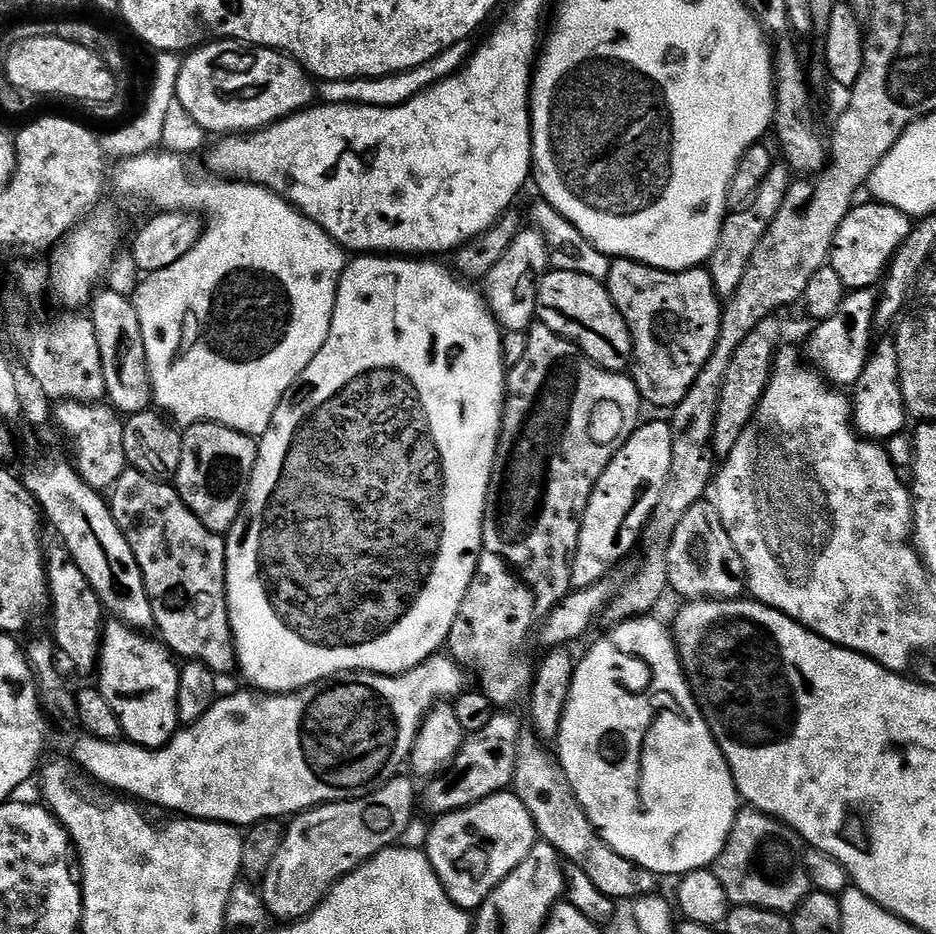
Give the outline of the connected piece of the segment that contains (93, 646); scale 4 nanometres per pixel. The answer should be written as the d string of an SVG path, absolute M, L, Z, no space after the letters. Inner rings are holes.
M63 555L51 557L48 569L50 589L50 616L56 619L56 644L63 655L72 659L79 668L97 667L102 645L102 633L106 627L106 611L98 594L79 566ZM105 618L105 620L104 620Z

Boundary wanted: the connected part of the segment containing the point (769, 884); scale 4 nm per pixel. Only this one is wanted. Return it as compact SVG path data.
M751 806L741 807L736 813L736 821L732 833L728 835L726 846L714 865L718 882L722 882L728 895L729 905L752 906L785 914L795 912L797 906L814 891L812 880L808 876L808 868L804 864L805 853L800 852L800 848L802 849L801 837L796 835L789 824L783 824L764 812L757 812Z

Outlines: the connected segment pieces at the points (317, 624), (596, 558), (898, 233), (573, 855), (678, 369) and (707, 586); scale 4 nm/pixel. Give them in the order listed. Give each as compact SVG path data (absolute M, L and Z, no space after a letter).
M360 254L360 255L357 255L357 256L356 256L356 257L355 257L355 258L352 258L352 259L349 259L349 260L348 260L348 261L347 261L347 264L346 264L346 269L345 269L345 271L344 271L344 277L343 277L343 279L341 279L341 280L340 280L340 290L339 290L339 294L338 294L338 295L337 295L337 296L336 296L336 310L335 310L335 312L334 312L334 314L333 314L333 315L332 315L332 330L331 330L331 332L330 332L330 334L329 334L329 335L328 335L328 341L326 341L326 343L325 343L325 344L324 344L324 346L323 346L323 348L322 348L322 350L321 350L321 351L320 351L320 353L318 353L318 355L317 355L317 356L316 356L316 357L315 357L315 358L314 358L314 362L312 362L312 363L311 363L311 364L310 364L310 366L309 366L309 367L308 367L308 369L306 369L306 370L305 370L305 372L304 372L304 374L303 374L303 377L302 377L302 384L305 384L305 388L304 388L304 393L302 393L302 394L301 394L301 396L300 396L300 397L298 397L298 398L297 398L297 400L296 400L296 401L294 401L294 402L293 402L293 404L291 404L291 402L285 402L285 403L283 403L283 404L281 404L281 406L280 406L280 408L279 408L279 410L278 410L278 411L276 411L276 416L275 416L275 417L274 417L274 419L273 419L273 420L272 420L272 426L271 426L271 428L269 428L269 429L268 429L268 431L267 431L267 432L265 432L265 433L264 433L264 435L263 435L263 436L261 436L261 437L259 437L259 440L258 440L258 447L259 447L259 449L260 449L260 457L259 457L259 458L257 458L257 459L256 459L256 465L255 465L255 466L254 466L254 470L253 470L253 471L252 471L252 478L251 478L251 480L249 480L249 481L248 481L248 483L247 483L247 485L246 485L246 499L245 499L245 501L244 501L244 503L243 503L243 505L242 505L242 512L243 512L243 515L244 515L244 516L245 516L245 517L246 517L246 520L247 520L247 516L248 516L248 529L246 529L246 530L245 530L245 532L244 532L244 541L242 541L242 542L241 542L241 544L240 544L240 545L236 545L236 544L232 544L232 543L229 543L229 544L228 544L228 545L227 545L227 548L226 548L226 567L227 567L227 569L228 569L228 594L227 594L227 597L228 597L228 623L229 623L229 625L230 625L230 632L231 632L231 635L232 635L232 636L233 636L233 637L234 637L234 643L235 643L235 645L236 645L236 651L237 651L237 653L238 653L238 672L241 672L241 674L242 674L242 675L244 675L244 676L245 676L245 678L246 678L246 679L248 679L248 680L249 680L249 682L250 682L250 683L252 683L252 684L253 684L253 686L252 686L252 685L251 685L251 687L252 687L252 688L253 688L253 689L256 689L256 690L259 690L259 691L260 691L260 692L261 692L261 693L264 693L264 694L283 694L283 693L285 693L285 692L294 692L294 691L297 691L297 690L299 690L299 689L302 689L302 688L307 688L307 687L308 687L308 685L310 685L310 684L318 684L318 683L321 683L321 682L323 682L323 681L325 681L325 680L330 680L330 679L333 679L333 678L335 678L335 677L337 677L337 676L339 676L339 675L340 675L340 673L342 673L342 672L383 672L383 673L385 673L385 674L399 674L399 673L402 673L402 672L409 672L409 670L410 670L410 669L412 669L412 668L419 668L419 667L420 667L420 665L421 665L421 664L423 664L423 663L424 663L424 661L425 661L425 660L427 660L427 659L428 659L428 657L430 657L430 656L434 656L434 655L437 655L437 653L439 653L439 652L440 652L440 651L441 651L441 649L443 649L443 648L444 648L444 647L445 647L445 644L446 644L446 641L447 641L447 639L448 639L448 636L449 636L449 635L450 635L450 633L452 633L452 626L453 626L453 624L455 624L455 623L456 623L456 621L457 621L457 619L458 619L458 617L459 617L459 614L460 614L460 607L462 607L462 605L463 605L463 604L464 604L464 595L465 595L465 593L466 593L466 592L467 592L467 591L468 591L468 588L469 588L469 585L470 585L470 584L472 584L472 583L473 583L473 580L474 580L474 577L472 577L472 575L474 575L474 574L475 574L475 572L476 572L476 575L477 575L477 572L478 572L478 569L479 569L479 568L480 568L480 567L481 567L481 564L482 564L482 556L481 556L481 560L480 560L480 551L482 551L482 550L483 550L483 548L484 548L484 515L486 515L486 514L487 514L487 512L488 512L488 491L490 491L490 490L491 490L491 488L492 488L492 471L494 471L494 470L495 470L495 468L496 468L496 451L498 451L498 450L499 450L499 448L500 448L500 427L502 427L502 426L503 426L503 424L504 424L504 400L505 400L505 404L506 404L506 364L505 364L505 368L504 368L504 336L505 336L505 333L504 333L504 332L503 332L503 331L502 331L502 325L501 325L501 323L500 323L500 321L499 321L499 320L497 320L497 319L496 319L496 317L495 317L495 316L493 316L493 314L492 314L492 309L491 309L491 308L489 308L489 307L488 307L488 302L487 302L487 299L485 299L485 297L484 297L484 296L483 296L483 295L481 295L481 293L480 293L480 292L479 292L479 291L477 291L477 289L476 289L476 292L477 292L477 293L476 293L476 292L475 292L475 290L474 290L474 289L472 289L472 288L475 288L475 287L473 287L473 285L472 285L472 284L471 284L471 283L468 283L468 282L465 282L465 281L464 281L464 280L463 280L463 279L461 279L461 277L460 277L460 276L459 276L459 275L456 275L456 274L454 274L454 272L453 272L453 269L452 269L452 268L451 268L451 267L449 267L449 269L448 269L448 268L447 268L447 266L446 266L446 265L444 265L444 264L435 264L435 262L434 262L434 261L432 261L432 260L435 260L435 259L432 259L432 258L405 258L405 257L404 257L404 256L403 256L403 255L400 255L400 254Z
M660 420L641 423L631 438L616 451L602 478L592 491L580 527L580 544L572 561L572 574L577 589L599 584L604 575L641 539L644 526L658 506L660 495L672 474L674 431Z
M879 202L857 203L852 211L846 214L836 231L836 243L832 249L830 266L838 270L838 278L842 278L845 289L875 289L885 278L893 257L914 227L913 217L906 215L889 204Z
M525 747L516 762L514 791L526 810L530 810L539 839L556 848L565 861L577 864L601 897L607 897L612 902L632 902L657 891L658 878L654 873L637 868L634 862L619 856L600 837L553 753L551 756L540 748Z
M616 258L611 261L611 272L606 283L616 309L628 323L632 335L634 379L641 401L645 405L653 404L656 408L679 409L718 342L722 300L712 281L711 271L701 266L689 268L686 272L667 272L661 268L651 268L649 264L640 264L637 260Z
M699 500L674 530L666 544L668 580L678 595L690 600L738 600L746 592L744 563L732 541L728 526L722 522L715 503Z

